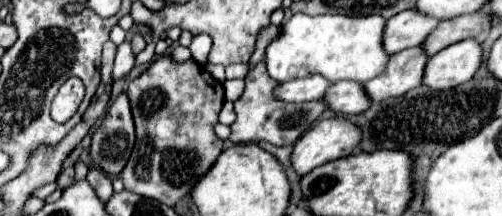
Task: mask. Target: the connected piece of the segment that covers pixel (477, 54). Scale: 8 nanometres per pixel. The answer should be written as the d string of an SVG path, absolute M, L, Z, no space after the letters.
M461 40L429 58L423 84L431 88L455 88L471 80L483 62L483 48L477 40Z

